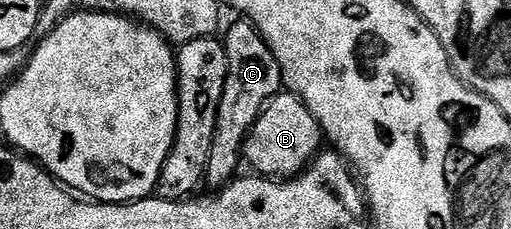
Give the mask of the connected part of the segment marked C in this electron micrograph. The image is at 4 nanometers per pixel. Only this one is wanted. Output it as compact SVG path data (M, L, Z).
M236 19L236 24L222 37L227 59L225 94L221 94L221 106L217 106L217 130L213 134L213 150L209 150L209 162L205 177L208 189L226 188L236 179L239 160L244 159L245 145L257 118L268 103L284 91L281 66L273 58L273 50L261 38L261 34L248 20Z

